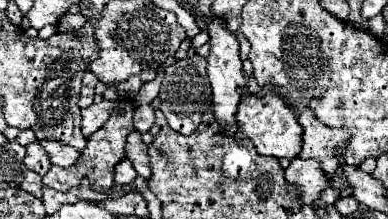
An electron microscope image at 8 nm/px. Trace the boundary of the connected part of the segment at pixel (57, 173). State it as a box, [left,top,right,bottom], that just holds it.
[43,104,135,192]

